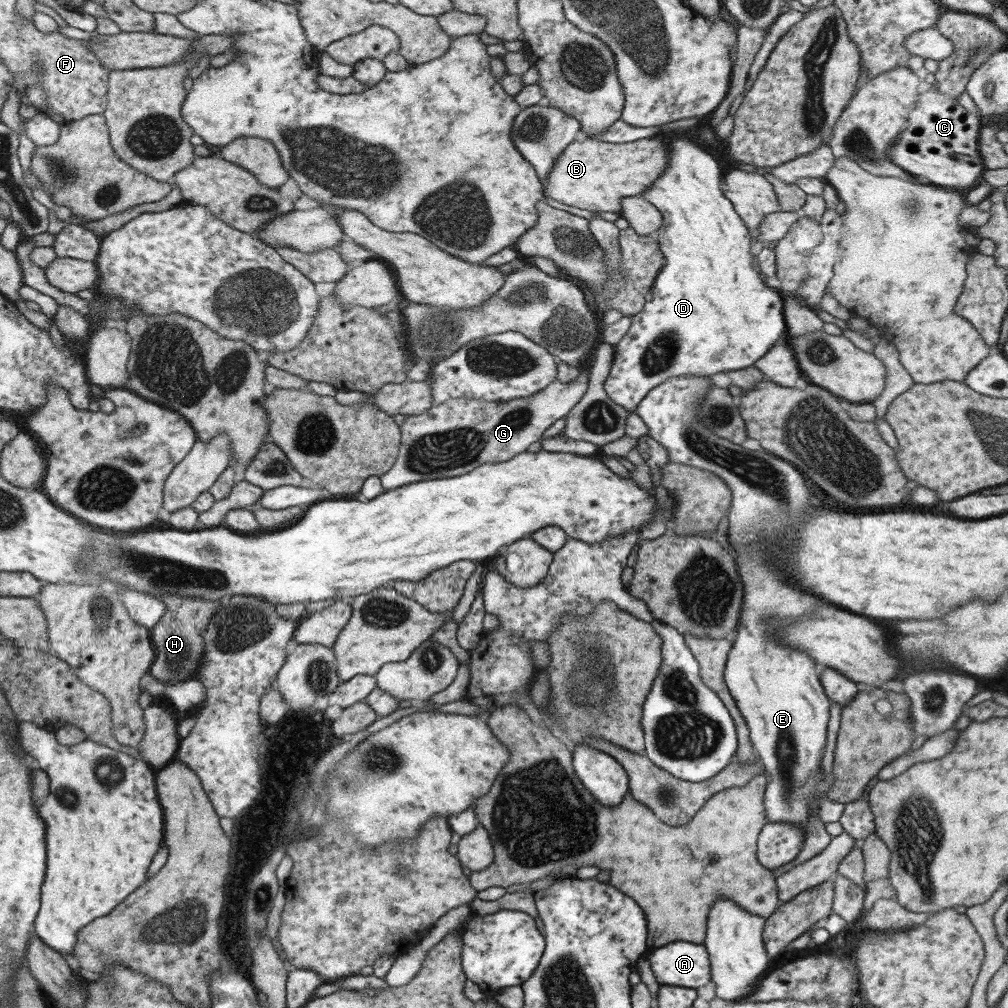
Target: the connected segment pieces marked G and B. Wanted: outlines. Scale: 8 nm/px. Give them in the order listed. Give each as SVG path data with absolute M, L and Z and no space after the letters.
M584 369L578 371L578 375L569 382L562 383L557 380L550 382L545 388L542 388L540 391L535 392L531 396L527 398L515 398L511 400L507 400L505 402L485 402L481 400L473 400L472 398L453 398L442 402L441 404L431 405L426 411L421 414L415 416L406 416L403 423L400 425L400 444L399 451L397 452L397 457L393 462L393 465L385 474L379 477L382 490L391 491L394 488L411 484L412 482L422 481L422 480L435 480L439 478L445 477L453 477L463 475L471 470L477 468L477 466L481 464L495 464L505 462L513 456L520 454L521 452L526 451L526 449L533 443L540 441L542 433L547 430L553 424L555 420L559 420L559 418L563 418L567 414L567 411L576 403L579 402L579 399L584 395L588 385L588 370Z
M657 136L627 144L600 141L592 137L582 142L570 142L542 180L542 196L589 212L619 213L620 198L641 194L664 171L669 152L665 144Z

